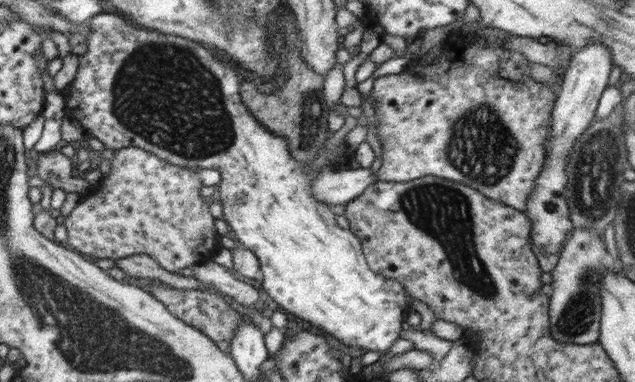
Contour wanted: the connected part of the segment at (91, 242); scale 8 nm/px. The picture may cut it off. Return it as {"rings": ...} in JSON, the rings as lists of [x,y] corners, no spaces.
{"rings":[[[129,147],[117,150],[111,161],[109,174],[105,177],[103,176],[102,181],[99,182],[97,186],[93,185],[93,189],[89,191],[88,194],[85,193],[85,197],[82,201],[66,216],[66,220],[63,224],[66,226],[68,234],[68,239],[66,240],[67,244],[73,246],[74,250],[81,253],[83,256],[88,254],[97,259],[107,258],[115,261],[134,254],[146,254],[149,258],[155,260],[160,268],[170,273],[177,273],[185,268],[192,268],[194,265],[212,261],[213,255],[221,249],[219,241],[225,240],[217,232],[216,226],[214,225],[215,218],[213,218],[209,212],[210,201],[199,194],[203,185],[201,181],[199,181],[199,177],[195,171],[196,169],[175,166],[142,148]]]}

